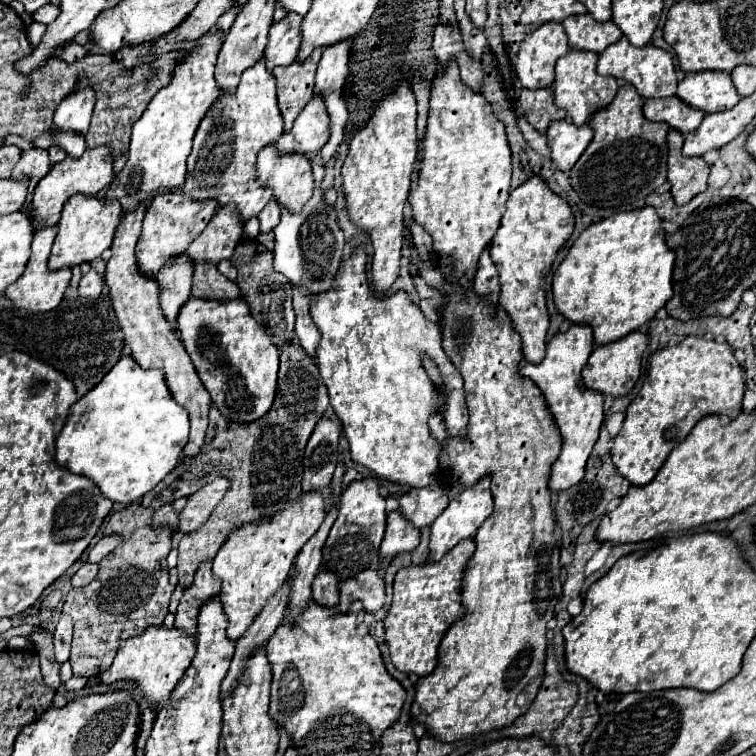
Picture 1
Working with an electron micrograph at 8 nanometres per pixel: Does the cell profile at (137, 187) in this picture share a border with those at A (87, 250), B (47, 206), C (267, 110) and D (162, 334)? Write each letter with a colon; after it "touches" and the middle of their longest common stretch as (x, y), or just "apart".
A: touches (117, 201)
B: touches (110, 181)
C: touches (193, 138)
D: touches (136, 207)

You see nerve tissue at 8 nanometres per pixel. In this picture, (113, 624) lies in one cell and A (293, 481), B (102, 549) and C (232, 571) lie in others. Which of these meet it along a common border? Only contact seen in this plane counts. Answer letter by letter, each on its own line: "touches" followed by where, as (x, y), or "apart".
A: touches (146, 506)
B: touches (114, 547)
C: apart

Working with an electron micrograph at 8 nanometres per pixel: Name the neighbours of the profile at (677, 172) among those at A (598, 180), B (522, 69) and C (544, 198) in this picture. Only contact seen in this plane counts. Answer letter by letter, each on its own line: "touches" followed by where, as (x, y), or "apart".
A: touches (667, 154)
B: apart
C: apart

